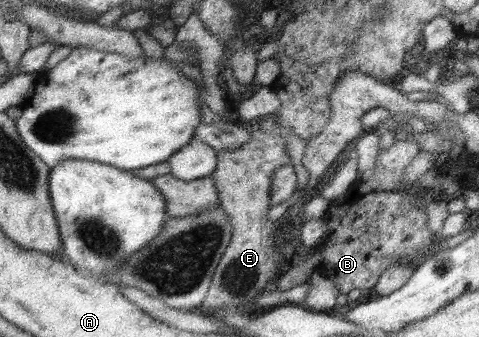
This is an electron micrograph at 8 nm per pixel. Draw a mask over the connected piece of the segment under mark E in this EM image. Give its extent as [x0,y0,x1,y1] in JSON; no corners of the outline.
[200,128,289,311]

